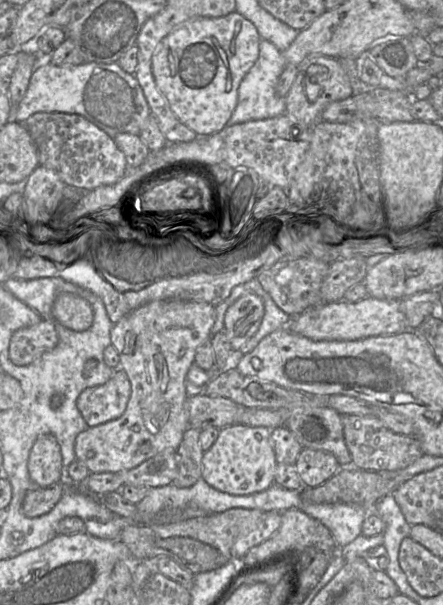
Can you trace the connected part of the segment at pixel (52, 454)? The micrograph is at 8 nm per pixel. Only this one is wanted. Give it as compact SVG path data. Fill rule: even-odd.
M40 435L30 451L28 472L32 483L48 488L66 479L59 443L54 435Z

